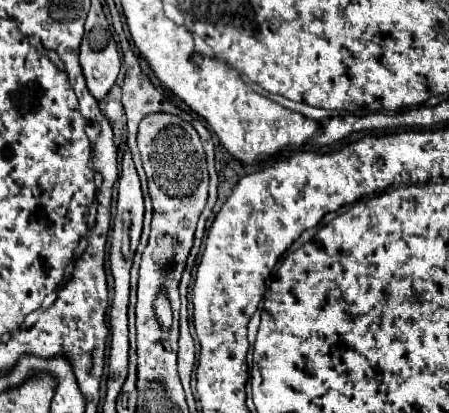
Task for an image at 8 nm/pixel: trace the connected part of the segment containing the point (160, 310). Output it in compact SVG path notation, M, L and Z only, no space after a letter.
M160 292L158 298L154 300L154 316L158 318L158 324L162 326L162 330L172 328L172 308L170 308L170 300L164 292Z

